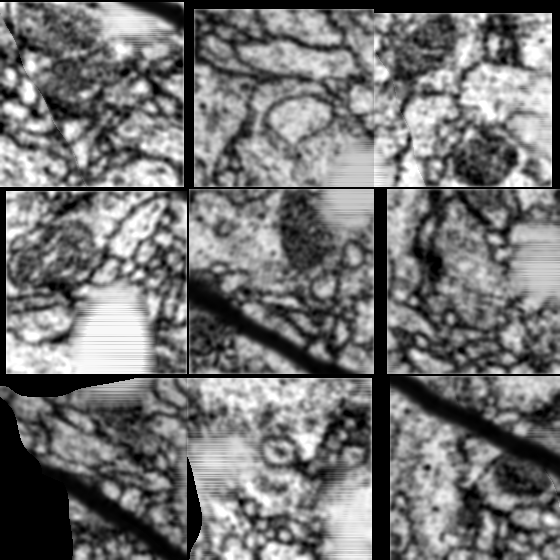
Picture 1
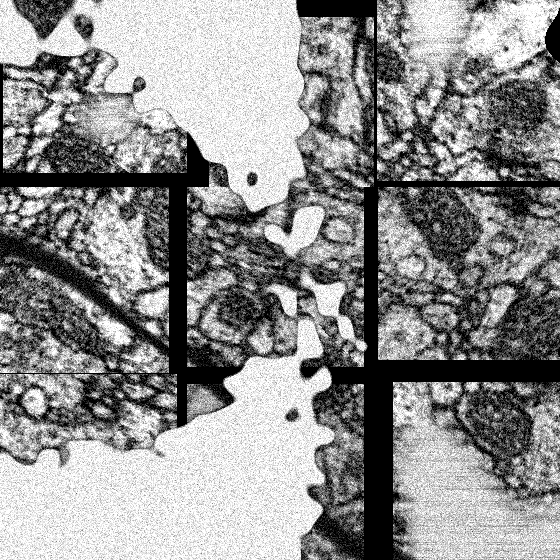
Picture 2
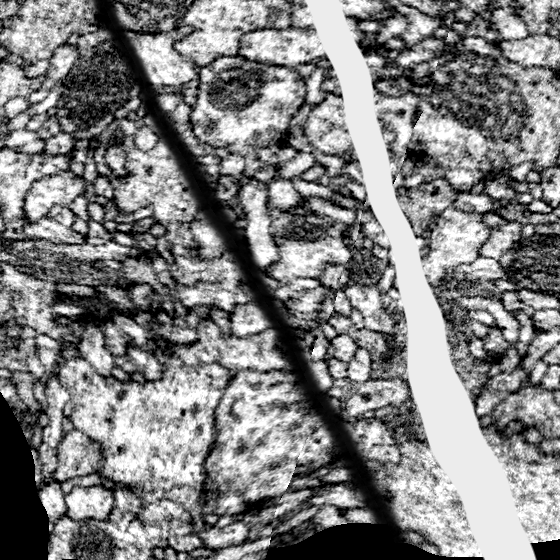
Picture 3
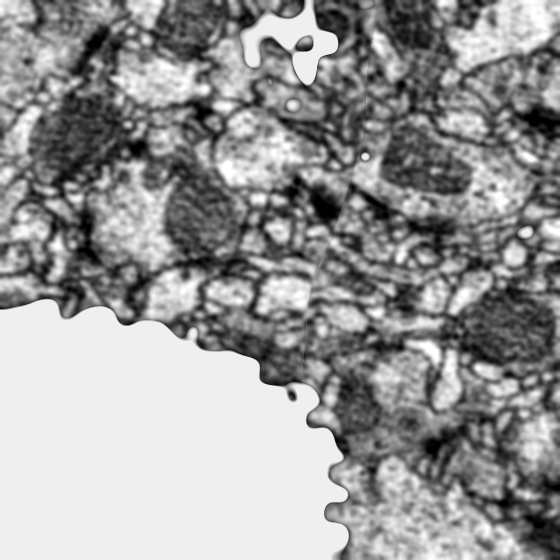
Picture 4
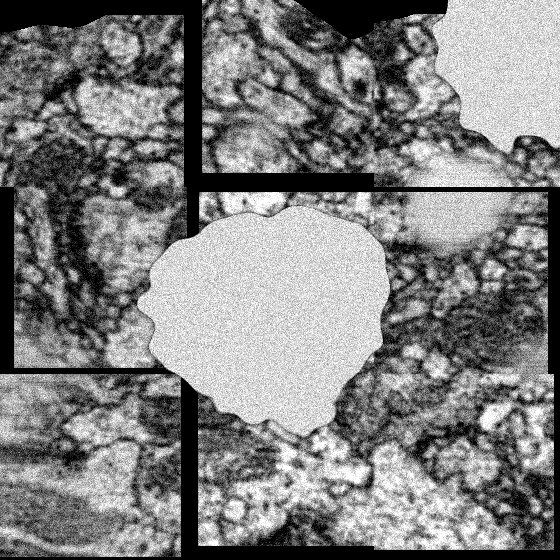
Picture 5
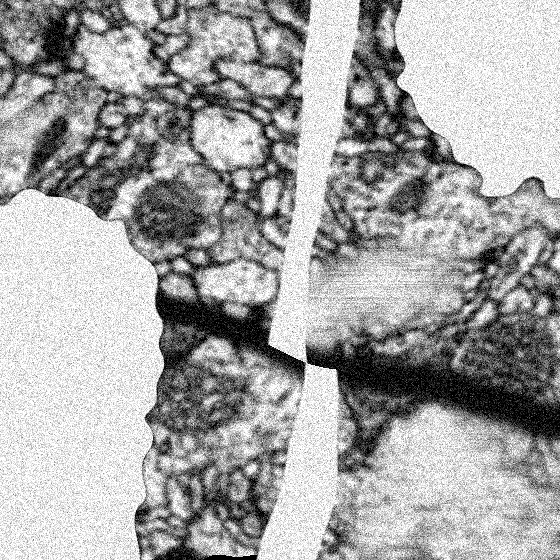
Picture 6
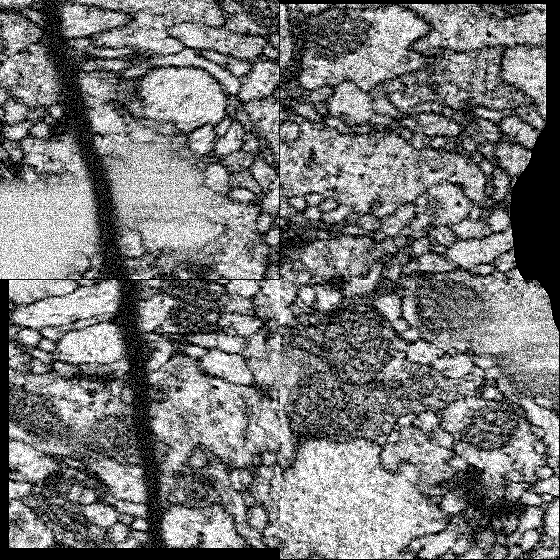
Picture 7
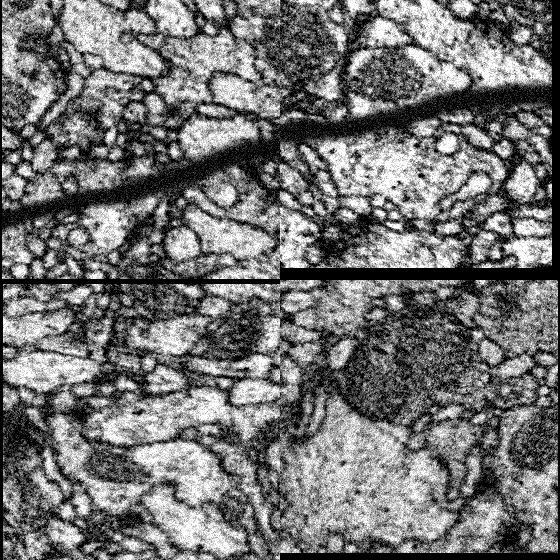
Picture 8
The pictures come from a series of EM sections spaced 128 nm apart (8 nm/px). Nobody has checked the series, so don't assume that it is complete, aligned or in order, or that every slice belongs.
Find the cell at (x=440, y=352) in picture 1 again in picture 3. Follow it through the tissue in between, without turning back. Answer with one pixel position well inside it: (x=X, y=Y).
(x=421, y=25)

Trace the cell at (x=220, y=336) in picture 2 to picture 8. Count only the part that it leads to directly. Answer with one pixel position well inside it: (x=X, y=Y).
(x=182, y=243)

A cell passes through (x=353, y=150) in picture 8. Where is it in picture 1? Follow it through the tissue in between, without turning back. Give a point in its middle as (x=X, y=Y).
(x=292, y=240)

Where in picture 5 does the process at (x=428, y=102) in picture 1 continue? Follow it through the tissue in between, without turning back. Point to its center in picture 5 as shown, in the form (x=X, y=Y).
(x=119, y=108)

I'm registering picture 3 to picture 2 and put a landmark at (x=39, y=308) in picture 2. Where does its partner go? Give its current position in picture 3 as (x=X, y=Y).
(x=86, y=272)

